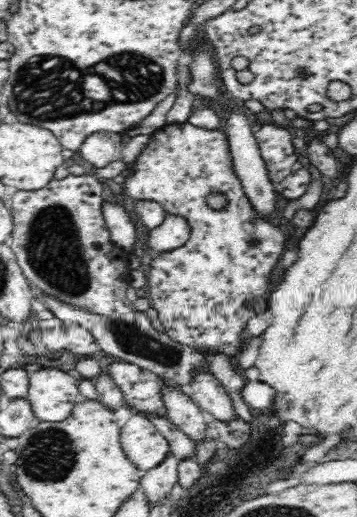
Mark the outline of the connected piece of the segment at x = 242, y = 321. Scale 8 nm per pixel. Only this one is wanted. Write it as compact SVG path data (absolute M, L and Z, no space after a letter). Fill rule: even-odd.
M188 121L168 123L149 135L132 169L132 176L126 178L124 183L126 193L136 200L152 199L160 203L167 213L188 219L191 228L190 238L181 247L157 253L151 260L146 284L151 308L158 310L160 322L173 341L192 346L202 354L206 351L224 351L228 353L236 372L242 373L237 357L244 350L238 348L242 348L246 322L254 316L250 304L270 290L272 268L284 250L282 231L264 219L250 203L250 197L234 171L228 135L219 128L204 128ZM209 194L224 195L226 205L223 209L210 208L206 201Z

